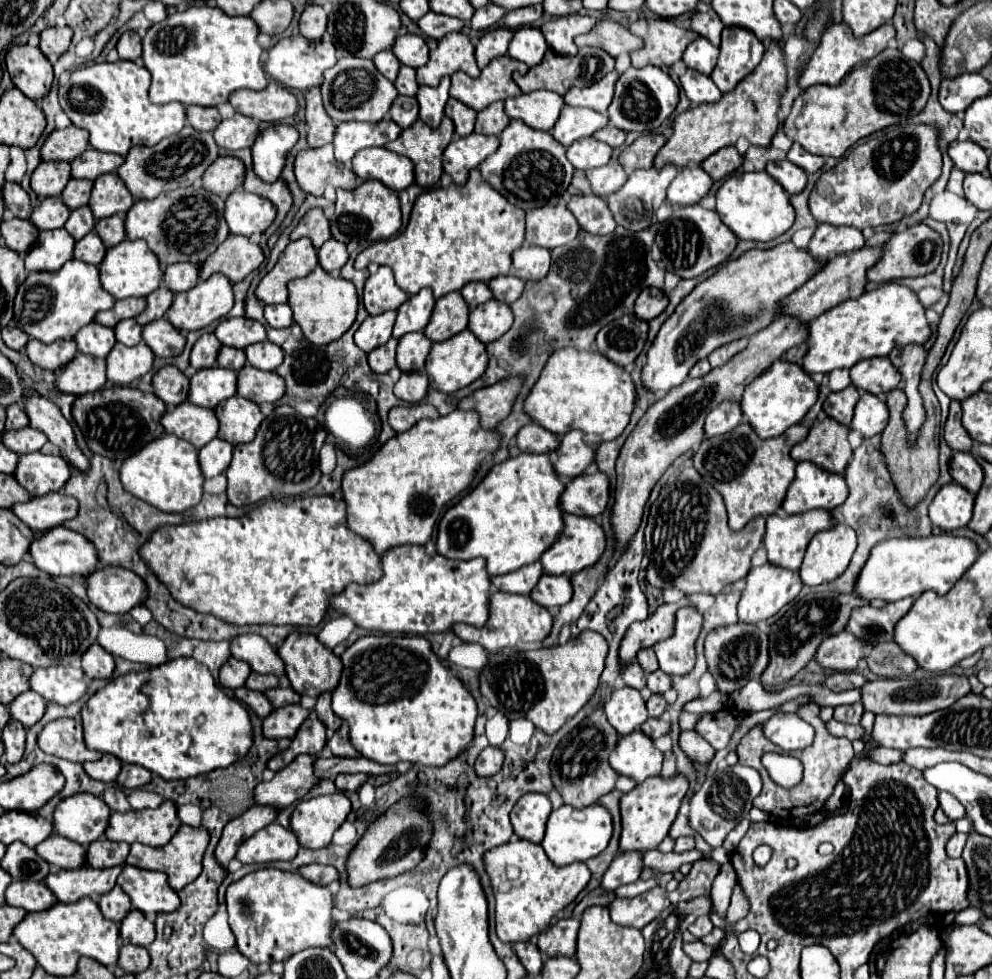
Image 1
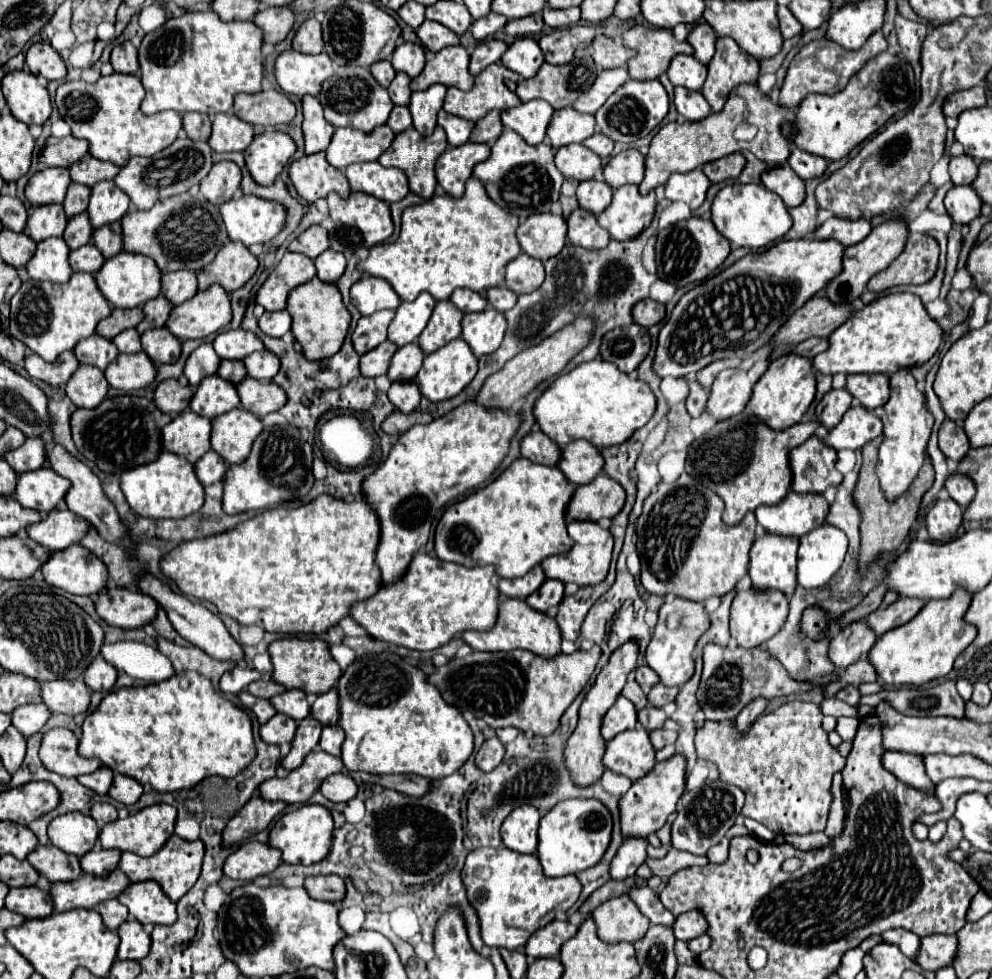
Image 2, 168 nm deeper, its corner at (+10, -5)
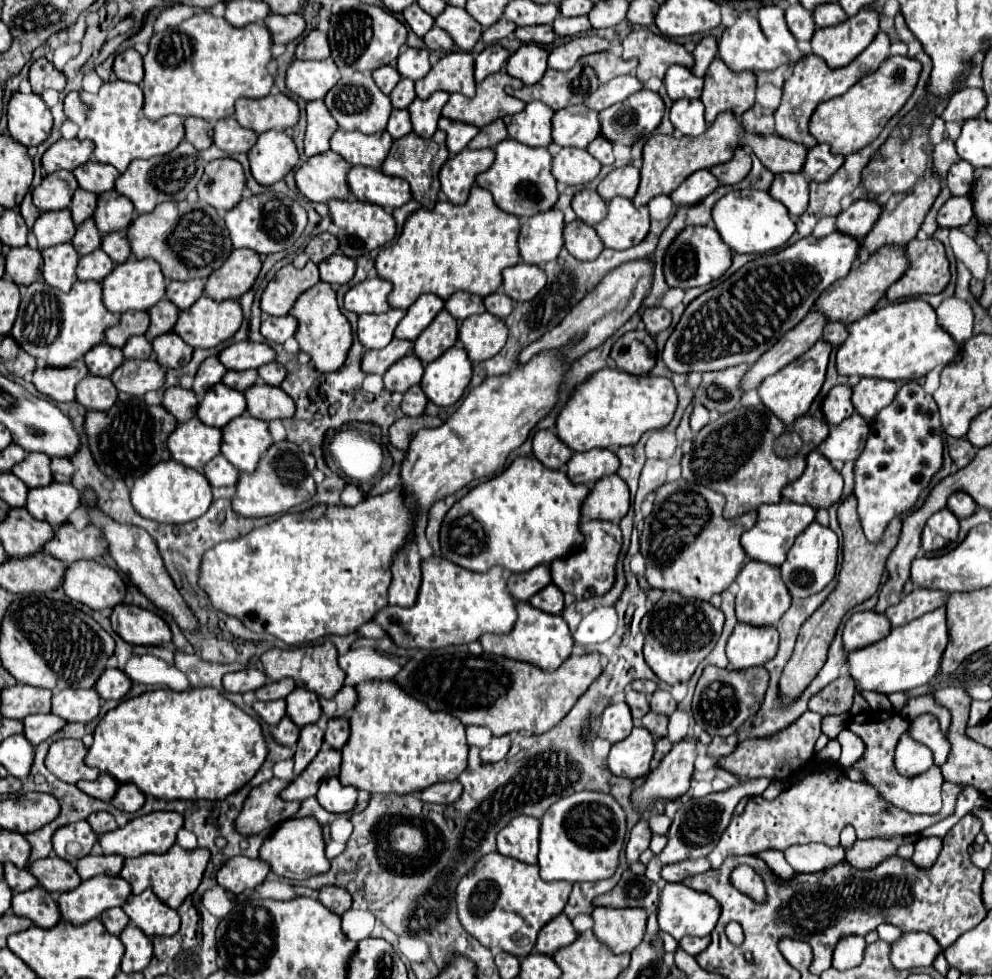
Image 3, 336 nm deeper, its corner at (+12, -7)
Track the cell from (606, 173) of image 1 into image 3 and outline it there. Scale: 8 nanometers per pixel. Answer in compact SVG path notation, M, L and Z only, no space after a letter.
M588 188L580 190L572 198L572 208L574 208L576 216L580 220L584 220L586 224L590 224L590 226L598 224L606 216L606 212L608 212L606 200L596 190L588 190Z

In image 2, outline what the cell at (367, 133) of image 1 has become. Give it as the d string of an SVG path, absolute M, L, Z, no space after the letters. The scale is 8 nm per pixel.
M384 124L372 132L356 128L336 128L326 158L332 166L344 170L354 162L372 162L384 154L394 140L394 132Z

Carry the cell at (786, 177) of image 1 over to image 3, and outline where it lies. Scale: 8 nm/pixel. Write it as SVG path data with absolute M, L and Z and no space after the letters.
M802 172L776 174L770 186L770 196L782 202L792 218L798 218L808 206L808 180Z

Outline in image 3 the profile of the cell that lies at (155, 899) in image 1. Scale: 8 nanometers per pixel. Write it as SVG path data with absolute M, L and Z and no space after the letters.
M148 888L142 894L130 894L122 906L130 918L148 936L172 936L180 928L180 916L170 906L164 906Z

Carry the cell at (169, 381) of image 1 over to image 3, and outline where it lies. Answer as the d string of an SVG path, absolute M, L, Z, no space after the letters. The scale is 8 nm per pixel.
M170 386L164 392L164 400L162 406L178 420L178 422L186 422L188 418L192 418L196 414L196 394L192 390L184 390L180 386Z

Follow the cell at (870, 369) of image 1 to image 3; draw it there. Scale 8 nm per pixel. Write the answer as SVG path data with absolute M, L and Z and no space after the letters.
M860 378L852 388L852 404L860 416L872 420L884 406L892 402L896 394L896 384L892 380L880 378Z

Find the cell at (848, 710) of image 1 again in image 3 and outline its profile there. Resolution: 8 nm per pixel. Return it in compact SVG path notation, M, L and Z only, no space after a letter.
M844 728L844 730L838 734L836 740L838 740L840 746L842 746L840 764L842 764L844 768L850 768L854 762L860 760L862 752L864 752L864 742L862 742L852 730L848 730L848 728Z

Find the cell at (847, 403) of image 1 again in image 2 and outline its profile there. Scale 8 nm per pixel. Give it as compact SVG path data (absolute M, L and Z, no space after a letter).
M830 390L816 408L818 420L830 430L842 420L842 416L848 412L850 404L852 404L852 396L848 390Z

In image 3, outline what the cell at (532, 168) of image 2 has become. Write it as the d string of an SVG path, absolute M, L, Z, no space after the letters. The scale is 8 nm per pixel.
M506 138L496 146L494 152L494 164L486 172L478 174L476 182L494 196L498 208L508 210L508 214L514 214L518 218L530 218L554 208L554 204L558 202L558 190L556 180L550 172L552 156L546 148L530 148L512 138Z

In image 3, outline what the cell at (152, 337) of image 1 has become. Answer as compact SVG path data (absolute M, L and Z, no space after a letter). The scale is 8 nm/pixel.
M174 332L154 338L152 348L154 348L154 360L166 368L180 368L182 360L186 364L192 356L192 348Z

